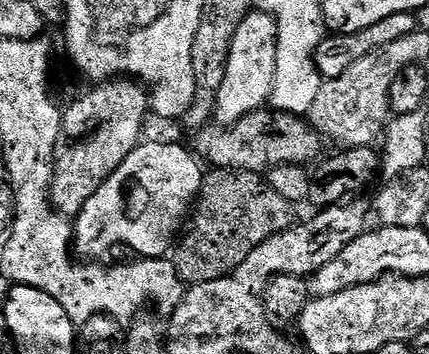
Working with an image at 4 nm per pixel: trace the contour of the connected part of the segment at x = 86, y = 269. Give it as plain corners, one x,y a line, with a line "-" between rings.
63,257
63,297
57,303
65,307
69,319
81,327
94,317
109,316
120,323
135,321
152,301
164,315
174,313
183,302
185,284
175,269
174,260
147,257
143,261
131,261
128,265
99,265
103,263
79,263
73,257

